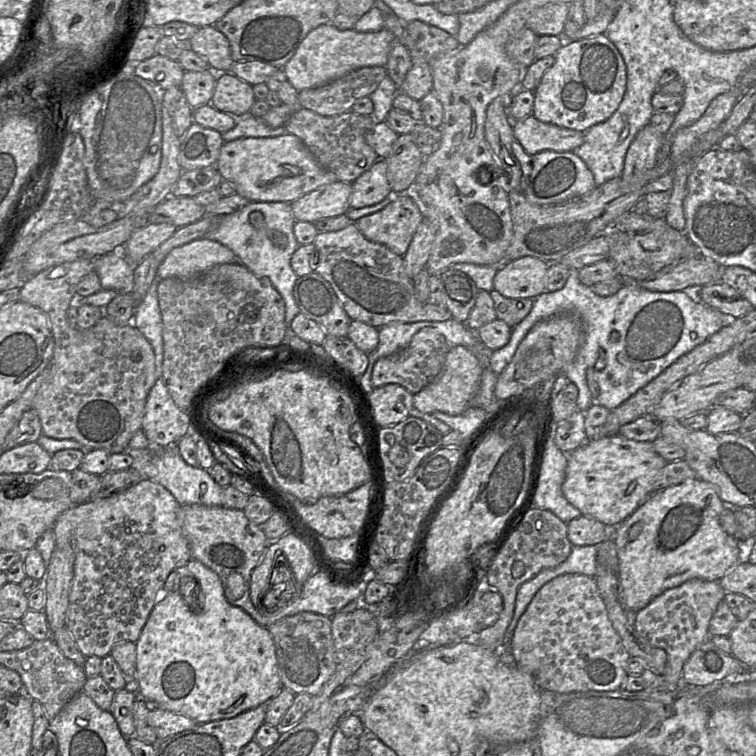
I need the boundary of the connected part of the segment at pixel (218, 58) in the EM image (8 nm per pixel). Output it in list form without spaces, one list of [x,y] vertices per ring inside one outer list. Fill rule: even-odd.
[[[214,25],[199,27],[190,43],[215,73],[230,72],[234,61],[229,40]]]

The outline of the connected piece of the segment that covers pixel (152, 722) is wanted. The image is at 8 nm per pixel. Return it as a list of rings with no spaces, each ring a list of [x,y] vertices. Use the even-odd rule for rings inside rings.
[[[152,702],[151,710],[147,716],[147,723],[155,730],[158,739],[164,739],[178,732],[200,725],[185,715],[166,710]]]

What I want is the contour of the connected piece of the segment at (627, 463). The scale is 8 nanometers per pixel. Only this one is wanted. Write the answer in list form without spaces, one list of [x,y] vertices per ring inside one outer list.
[[[618,434],[594,437],[568,454],[566,475],[562,493],[570,504],[580,510],[582,515],[594,518],[607,527],[616,527],[628,518],[652,495],[652,484],[667,462],[655,451],[652,442],[639,442]]]

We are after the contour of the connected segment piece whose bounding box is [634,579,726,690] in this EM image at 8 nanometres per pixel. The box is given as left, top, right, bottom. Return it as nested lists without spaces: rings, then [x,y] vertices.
[[[691,579],[678,587],[666,590],[636,612],[634,629],[637,634],[652,646],[662,648],[667,653],[661,689],[676,690],[684,683],[683,666],[693,651],[709,637],[710,621],[725,595],[726,591],[719,581]]]

